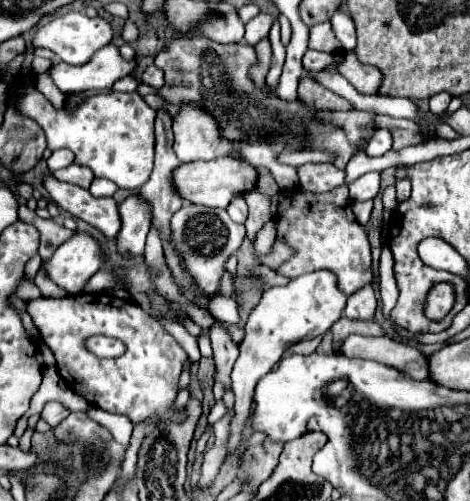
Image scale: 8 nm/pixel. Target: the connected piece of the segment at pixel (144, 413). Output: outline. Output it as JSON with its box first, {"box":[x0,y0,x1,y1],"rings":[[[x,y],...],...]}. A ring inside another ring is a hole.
{"box":[26,293,188,427],"rings":[[[78,293],[62,299],[40,297],[26,305],[34,325],[56,357],[60,377],[90,405],[128,415],[134,425],[146,423],[154,427],[186,419],[186,409],[174,411],[172,405],[178,395],[178,377],[188,355],[158,319],[144,313],[134,301],[118,299],[108,293]],[[92,335],[106,335],[122,341],[126,345],[124,355],[114,359],[92,355],[84,347],[84,341]]]}

